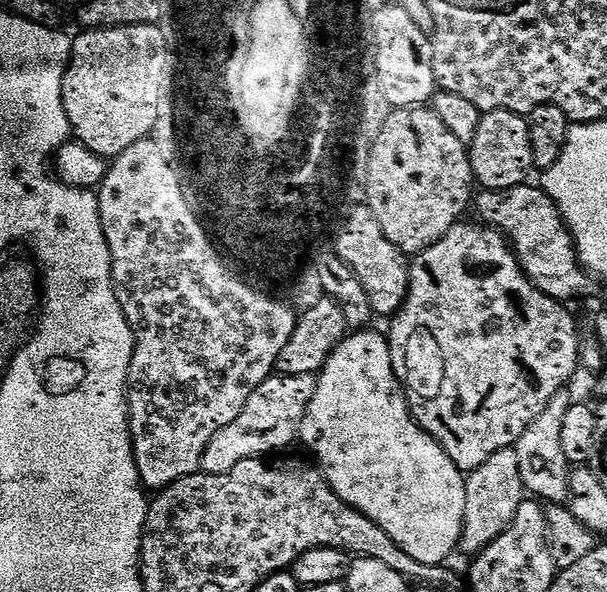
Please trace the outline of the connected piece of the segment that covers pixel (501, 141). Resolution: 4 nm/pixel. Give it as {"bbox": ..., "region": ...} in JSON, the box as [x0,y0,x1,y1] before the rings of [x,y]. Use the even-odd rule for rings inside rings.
{"bbox":[469,111,533,189],"region":[[[509,111],[483,114],[477,135],[469,146],[471,171],[483,189],[508,189],[524,184],[533,173],[533,151],[526,116]]]}

